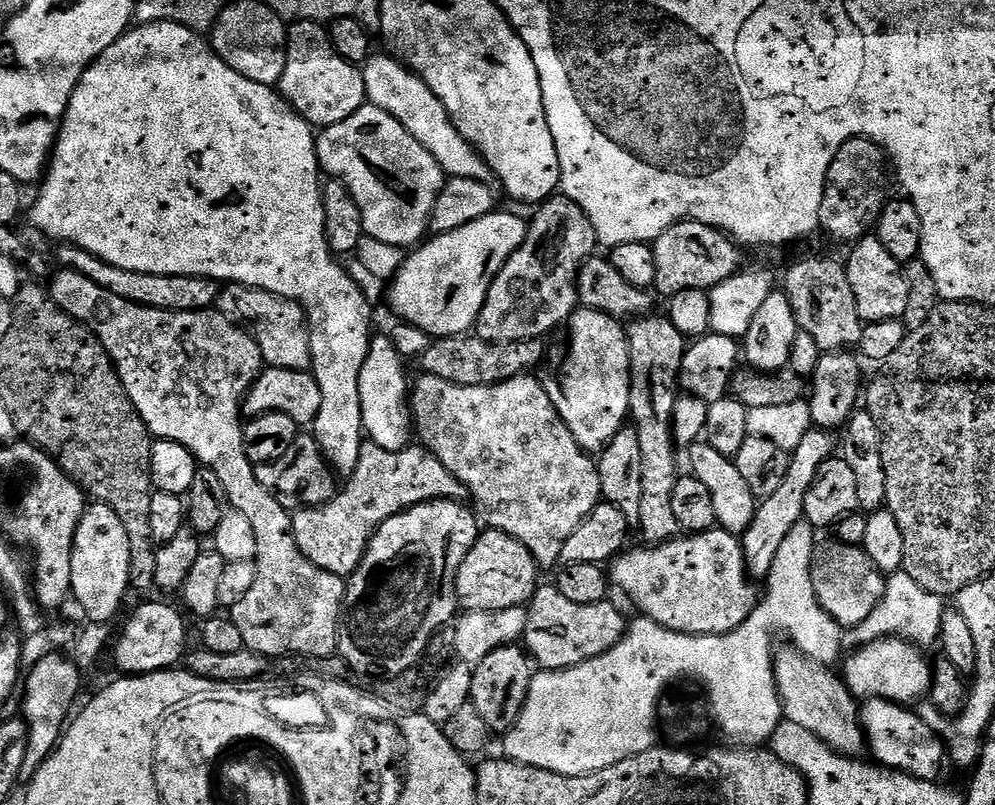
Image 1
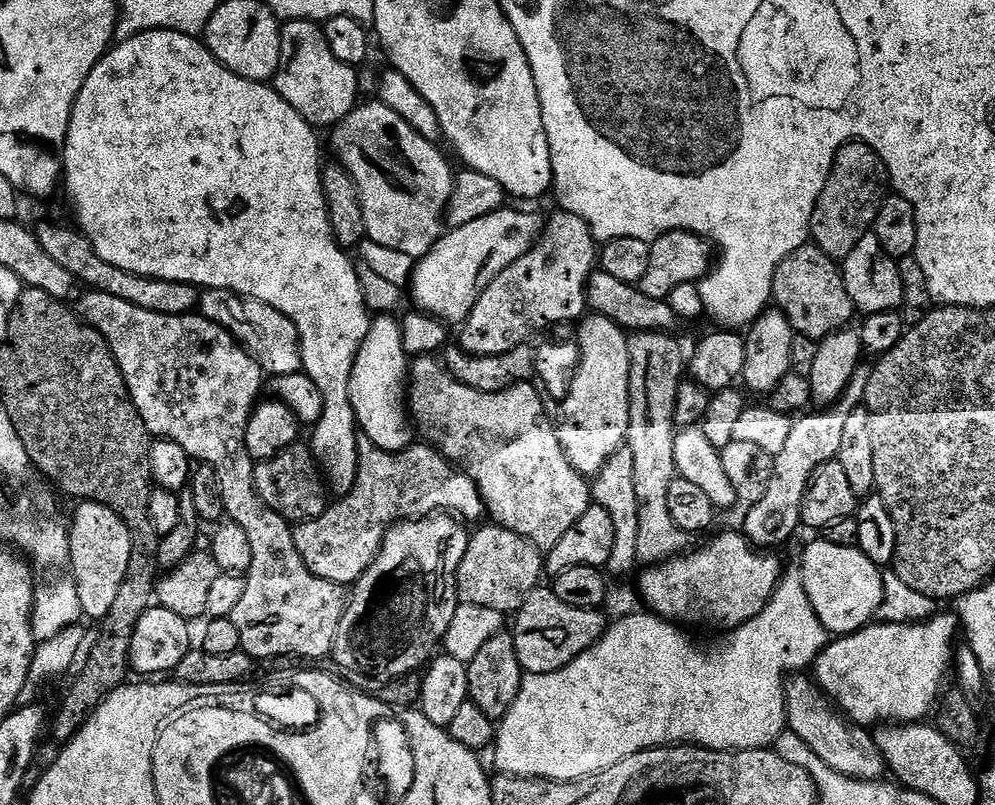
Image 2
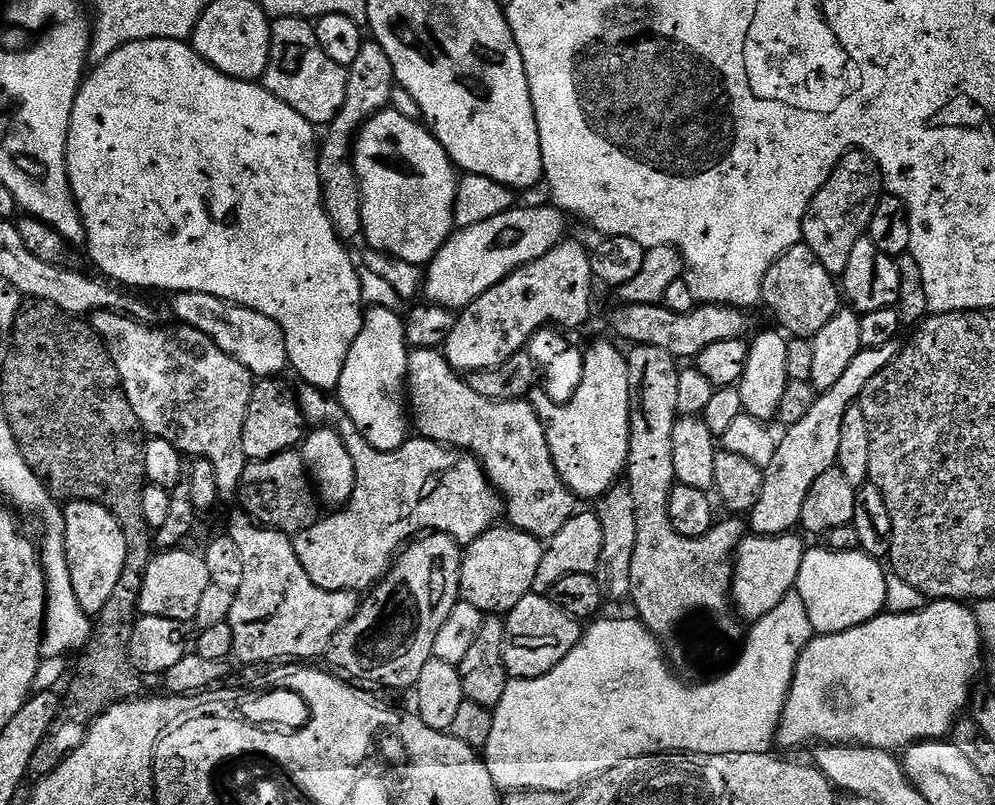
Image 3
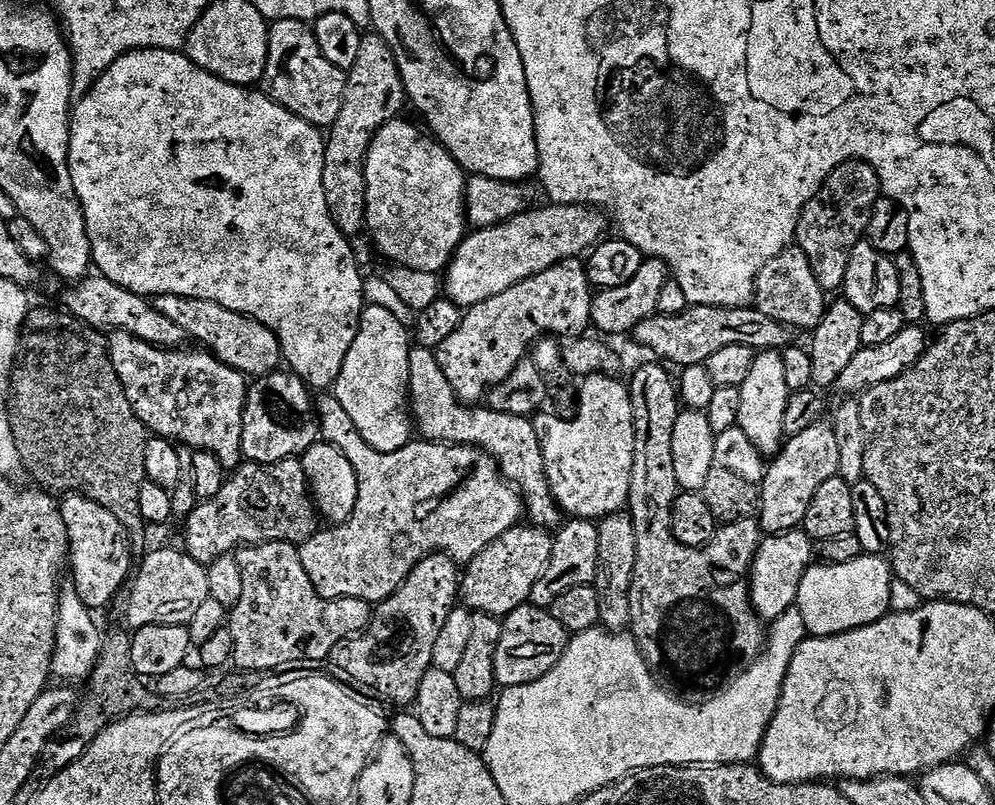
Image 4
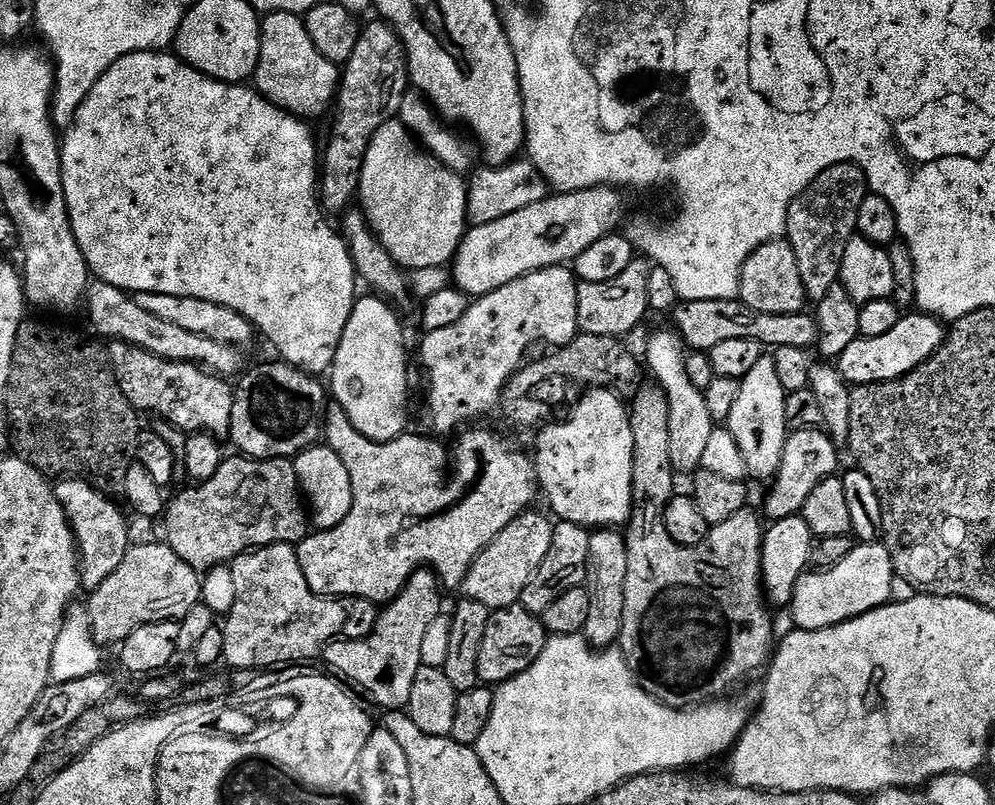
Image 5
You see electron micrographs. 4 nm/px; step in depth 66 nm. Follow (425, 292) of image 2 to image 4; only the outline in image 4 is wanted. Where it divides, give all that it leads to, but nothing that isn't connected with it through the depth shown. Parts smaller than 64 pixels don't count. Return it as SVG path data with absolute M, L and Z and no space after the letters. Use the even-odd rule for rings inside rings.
M580 202L549 203L548 208L533 207L492 228L469 231L446 269L447 299L467 310L486 298L494 298L494 294L510 290L520 280L579 257L579 252L587 253L605 235L604 216L598 209L584 206Z

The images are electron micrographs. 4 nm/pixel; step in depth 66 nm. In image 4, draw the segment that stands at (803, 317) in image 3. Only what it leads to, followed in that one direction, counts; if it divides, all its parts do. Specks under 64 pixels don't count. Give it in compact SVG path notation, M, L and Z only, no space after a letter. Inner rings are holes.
M789 246L775 256L767 257L763 263L759 265L754 281L755 308L766 314L766 318L774 318L780 324L795 326L797 329L816 329L824 316L826 293L817 284L806 254L802 254L800 248Z

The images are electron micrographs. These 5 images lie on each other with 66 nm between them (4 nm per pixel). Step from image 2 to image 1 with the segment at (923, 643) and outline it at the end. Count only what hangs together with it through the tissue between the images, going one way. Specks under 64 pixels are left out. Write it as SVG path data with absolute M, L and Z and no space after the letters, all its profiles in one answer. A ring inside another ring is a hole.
M875 640L857 647L853 652L856 653L848 661L843 661L845 664L844 672L842 671L843 682L853 696L892 700L896 704L912 706L912 703L915 705L929 695L932 686L932 664L920 653L923 651L909 640Z

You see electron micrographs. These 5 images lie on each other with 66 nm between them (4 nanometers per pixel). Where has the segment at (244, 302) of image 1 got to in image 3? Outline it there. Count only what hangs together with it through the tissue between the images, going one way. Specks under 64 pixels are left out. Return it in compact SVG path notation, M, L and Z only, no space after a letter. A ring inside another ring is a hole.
M178 292L171 297L172 312L181 325L202 330L222 350L226 350L235 360L242 362L253 377L276 378L280 372L288 372L288 350L286 338L282 334L282 326L274 322L266 314L258 310L244 308L240 304L231 304L228 300L214 298L214 294L198 294L197 292Z

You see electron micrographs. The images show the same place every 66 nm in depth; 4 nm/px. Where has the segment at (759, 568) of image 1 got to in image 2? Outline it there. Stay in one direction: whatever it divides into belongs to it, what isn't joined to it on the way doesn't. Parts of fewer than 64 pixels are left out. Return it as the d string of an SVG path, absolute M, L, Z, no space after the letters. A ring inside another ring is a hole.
M871 367L857 368L854 378L850 378L850 386L846 386L846 390L835 404L823 410L813 411L813 416L801 415L793 423L790 438L786 438L786 446L782 446L782 450L774 458L776 465L772 471L770 490L762 494L762 502L751 505L745 511L748 513L744 516L742 532L747 536L749 544L760 550L776 550L779 544L786 543L796 531L801 531L800 511L810 478L814 470L818 470L818 466L839 457L842 446L842 426L846 426L846 418L849 414L863 405L871 373Z

